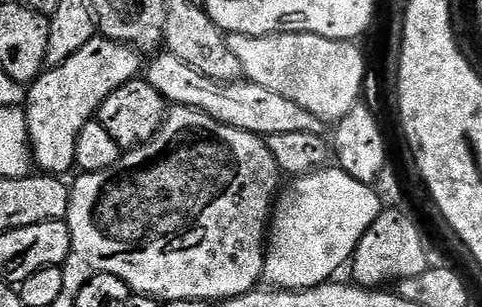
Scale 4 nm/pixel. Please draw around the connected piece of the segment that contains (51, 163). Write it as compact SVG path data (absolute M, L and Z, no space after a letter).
M96 36L81 48L81 52L69 56L65 64L44 69L37 81L30 83L25 103L27 131L34 165L42 173L63 176L67 169L75 166L77 136L81 136L81 128L96 117L109 92L117 92L121 84L140 73L139 58L140 51L133 47Z

